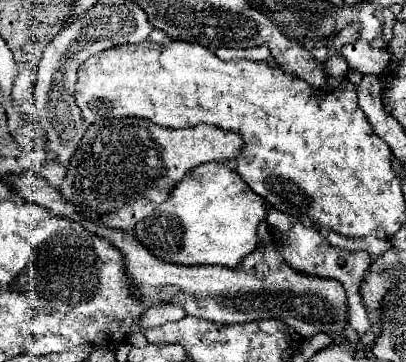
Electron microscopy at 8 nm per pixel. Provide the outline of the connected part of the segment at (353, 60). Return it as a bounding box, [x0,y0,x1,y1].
[340,40,390,74]

